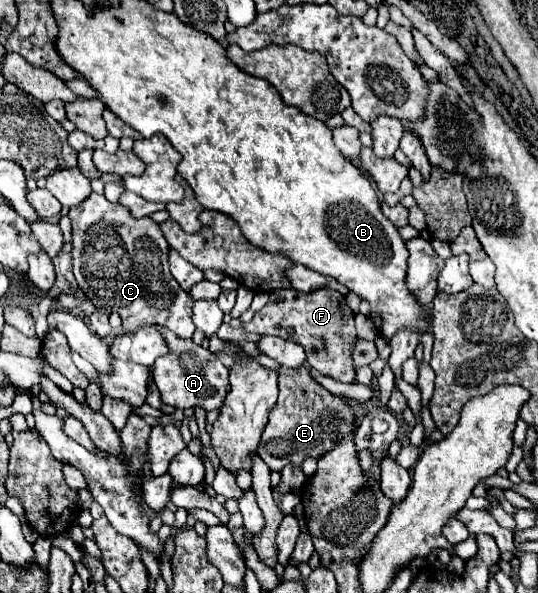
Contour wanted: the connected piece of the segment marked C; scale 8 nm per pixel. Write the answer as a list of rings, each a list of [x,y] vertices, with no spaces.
[[[91,194],[79,206],[73,206],[69,216],[73,220],[73,272],[81,292],[99,308],[109,308],[123,318],[123,330],[131,332],[151,324],[163,324],[181,338],[191,338],[195,324],[191,322],[193,298],[177,286],[169,272],[169,244],[163,238],[159,224],[151,218],[135,220],[121,204],[111,204],[103,194]]]

